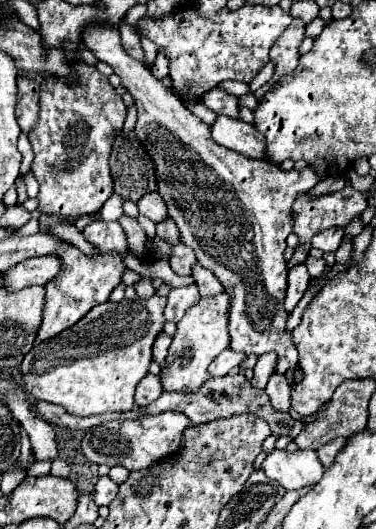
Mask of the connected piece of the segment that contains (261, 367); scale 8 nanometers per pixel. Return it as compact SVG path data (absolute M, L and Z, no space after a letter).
M267 352L263 356L259 356L255 368L253 368L253 378L251 378L251 384L255 388L265 388L267 386L267 380L269 376L273 374L273 368L275 368L275 362L277 362L277 354L275 352Z

